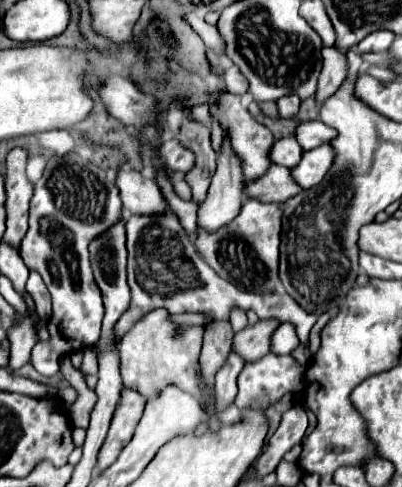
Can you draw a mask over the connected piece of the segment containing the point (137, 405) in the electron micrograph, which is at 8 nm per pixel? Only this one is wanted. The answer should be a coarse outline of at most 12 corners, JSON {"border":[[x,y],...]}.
{"border":[[123,387],[97,467],[119,457],[143,415],[147,399]]}

